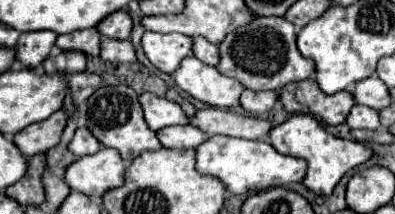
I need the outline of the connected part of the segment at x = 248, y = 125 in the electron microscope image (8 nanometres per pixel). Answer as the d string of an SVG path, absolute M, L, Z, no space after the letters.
M218 107L196 111L196 115L190 117L188 123L208 135L228 135L228 137L242 137L242 139L258 139L268 135L270 131L270 123L264 119L230 113Z

